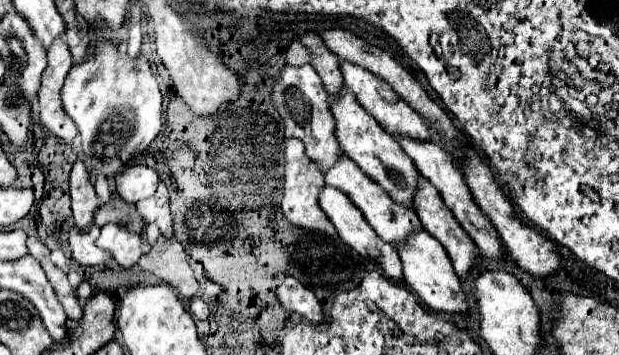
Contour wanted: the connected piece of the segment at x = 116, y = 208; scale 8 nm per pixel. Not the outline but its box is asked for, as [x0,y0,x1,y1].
[93,198,145,234]

